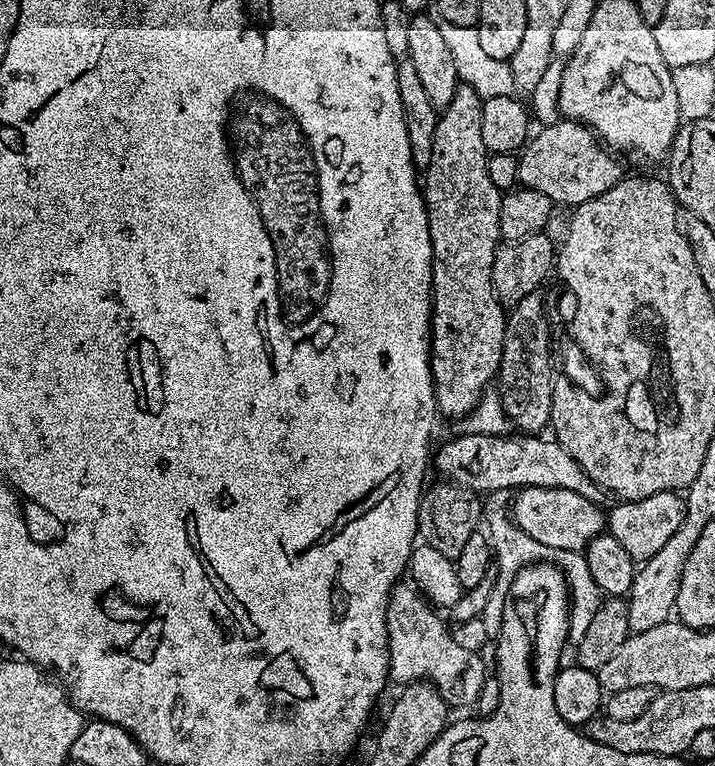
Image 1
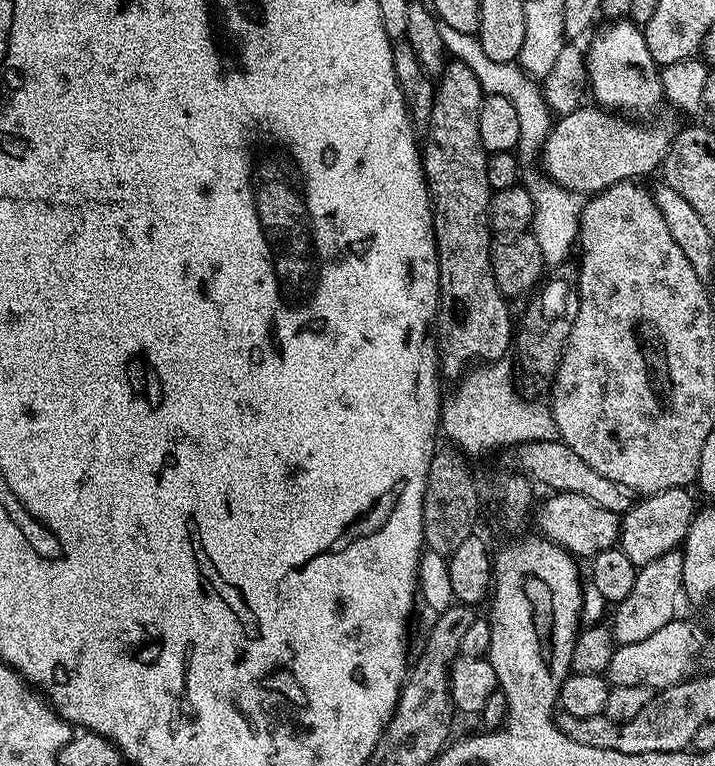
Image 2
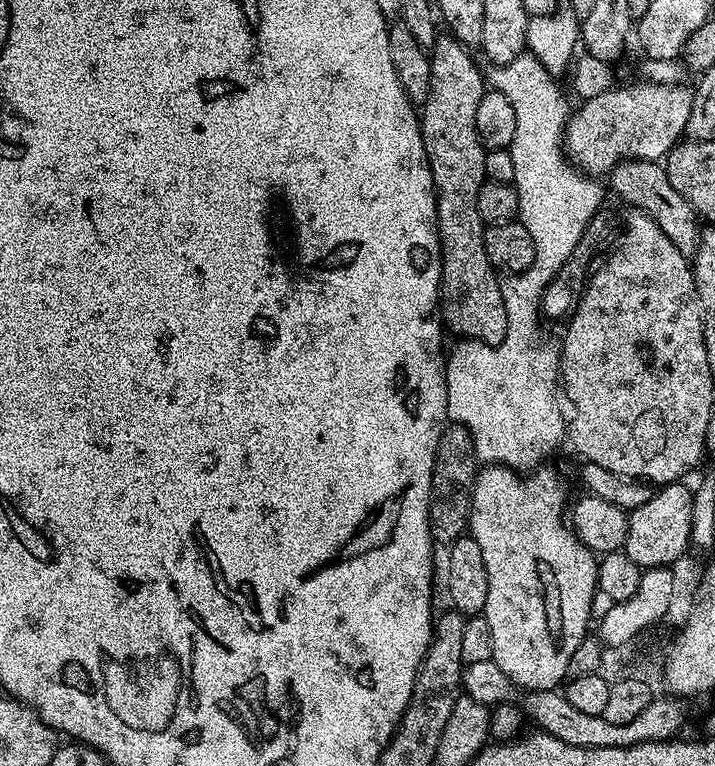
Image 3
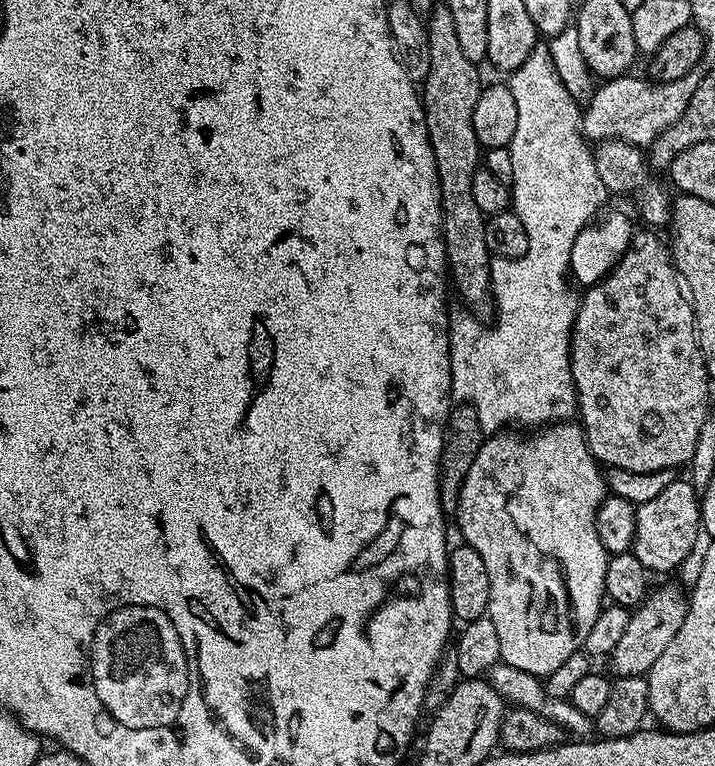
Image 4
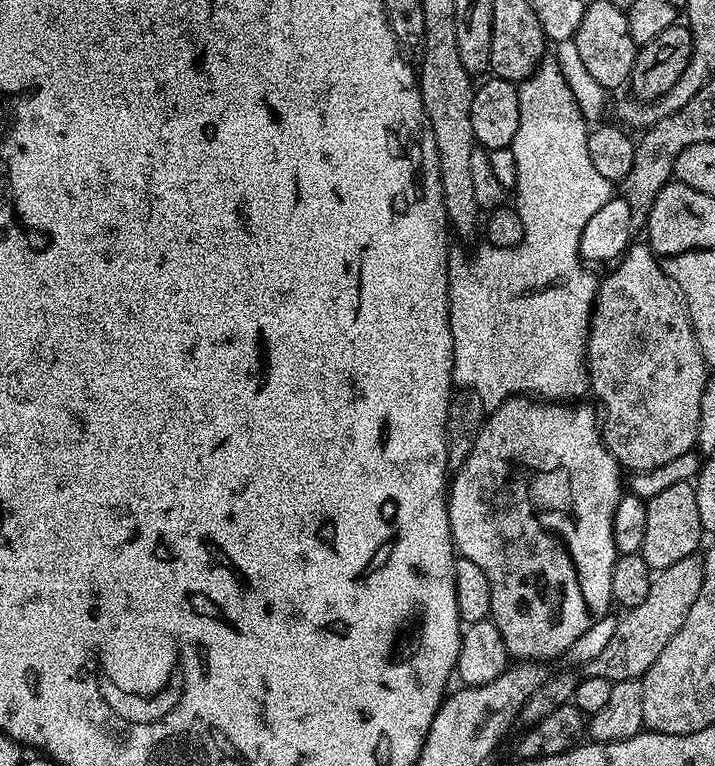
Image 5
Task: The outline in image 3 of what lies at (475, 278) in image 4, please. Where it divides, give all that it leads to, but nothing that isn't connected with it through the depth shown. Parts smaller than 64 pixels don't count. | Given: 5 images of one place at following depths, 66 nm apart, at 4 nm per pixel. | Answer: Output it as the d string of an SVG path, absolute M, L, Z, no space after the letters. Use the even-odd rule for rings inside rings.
M451 34L437 35L434 46L430 50L430 94L426 94L422 105L420 117L420 133L422 134L422 142L426 150L426 158L430 166L430 174L434 182L434 190L436 191L436 230L440 234L440 315L443 323L455 335L460 338L469 340L481 340L484 344L497 344L502 342L502 338L506 334L506 302L502 298L502 280L498 275L497 269L493 268L490 258L486 258L486 242L484 241L484 229L486 225L482 222L482 218L478 214L478 190L484 185L486 179L484 174L484 153L486 151L483 142L478 138L478 102L482 102L486 91L486 76L478 65L472 61L472 56L467 47L461 44L455 36Z

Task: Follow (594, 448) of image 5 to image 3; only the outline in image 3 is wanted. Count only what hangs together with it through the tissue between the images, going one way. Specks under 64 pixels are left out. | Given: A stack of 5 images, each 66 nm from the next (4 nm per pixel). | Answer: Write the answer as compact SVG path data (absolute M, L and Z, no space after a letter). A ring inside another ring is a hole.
M489 464L477 471L476 481L472 487L472 509L468 515L467 531L474 538L474 542L478 542L478 546L482 550L482 558L486 561L486 583L490 585L486 589L486 606L482 615L486 618L486 622L490 622L490 634L492 635L491 660L496 663L498 670L502 670L502 674L506 674L506 678L513 680L517 689L556 690L565 683L570 666L570 657L574 654L574 650L578 650L578 646L589 635L588 619L592 616L592 599L598 596L596 587L598 560L574 531L573 525L566 519L566 505L569 500L568 488L564 485L563 478L554 469L546 468L548 466L537 467L533 476L519 476L510 467L503 464Z

